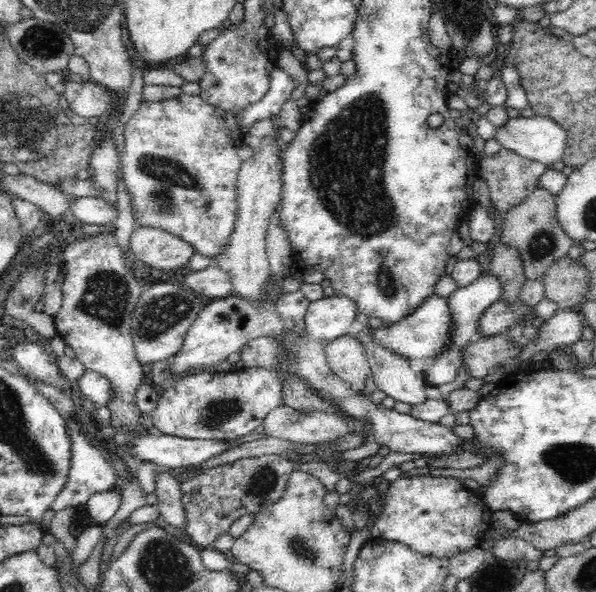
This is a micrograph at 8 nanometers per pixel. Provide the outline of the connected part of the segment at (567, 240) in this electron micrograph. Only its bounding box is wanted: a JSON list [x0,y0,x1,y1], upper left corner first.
[498,187,572,280]

